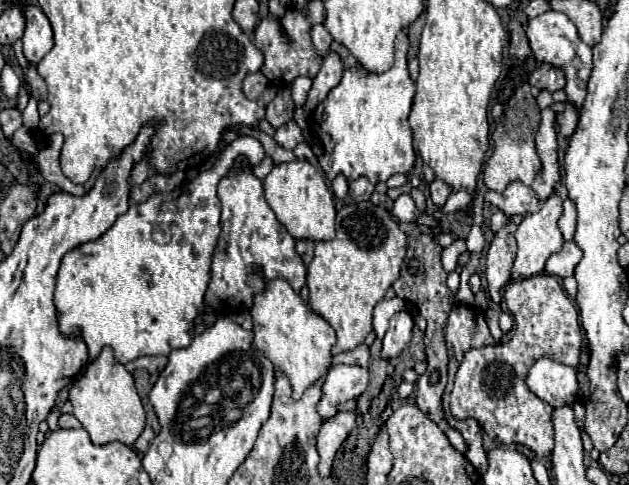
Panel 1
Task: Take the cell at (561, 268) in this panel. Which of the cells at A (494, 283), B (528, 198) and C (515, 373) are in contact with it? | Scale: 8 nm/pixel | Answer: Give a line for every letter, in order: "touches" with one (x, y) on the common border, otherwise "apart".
A: apart
B: apart
C: touches (553, 275)

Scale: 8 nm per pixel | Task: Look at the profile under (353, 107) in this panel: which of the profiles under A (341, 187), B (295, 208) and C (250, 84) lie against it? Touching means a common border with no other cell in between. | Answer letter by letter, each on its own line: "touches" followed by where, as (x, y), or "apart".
A: touches (338, 175)
B: touches (325, 176)
C: apart

